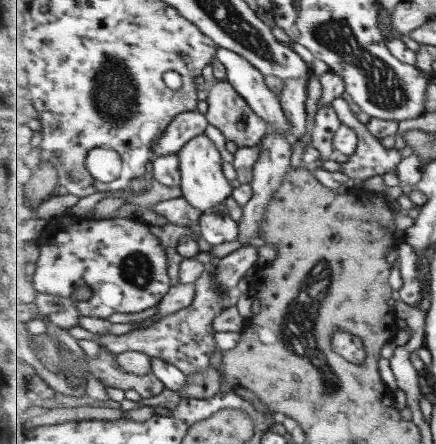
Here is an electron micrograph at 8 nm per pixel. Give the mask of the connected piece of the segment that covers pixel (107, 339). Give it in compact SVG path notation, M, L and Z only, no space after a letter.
M216 258L213 265L208 265L203 277L199 278L195 283L197 286L197 298L189 308L162 317L157 322L154 322L153 325L143 329L135 329L135 331L129 331L129 333L123 335L107 334L101 336L101 338L96 337L95 339L99 346L101 348L109 347L111 351L119 354L129 351L150 354L154 358L161 358L171 362L171 364L175 364L188 377L209 373L213 356L215 356L217 346L219 346L217 339L215 339L217 330L215 330L213 324L215 324L217 314L225 312L229 298L227 293L221 291L219 283L215 279L215 268L219 264L219 260L221 258Z

